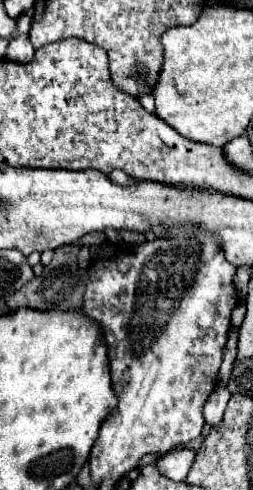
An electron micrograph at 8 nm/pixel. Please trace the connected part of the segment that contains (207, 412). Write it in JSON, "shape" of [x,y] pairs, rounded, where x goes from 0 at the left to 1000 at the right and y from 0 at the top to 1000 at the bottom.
{"shape":[[[862,788],[830,804],[806,827],[806,857],[830,873],[854,873],[877,865],[877,845],[885,845],[913,802],[897,788]]]}

